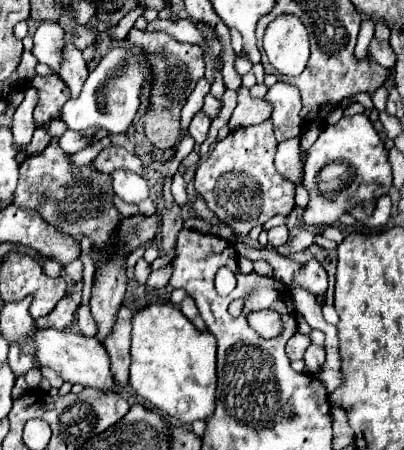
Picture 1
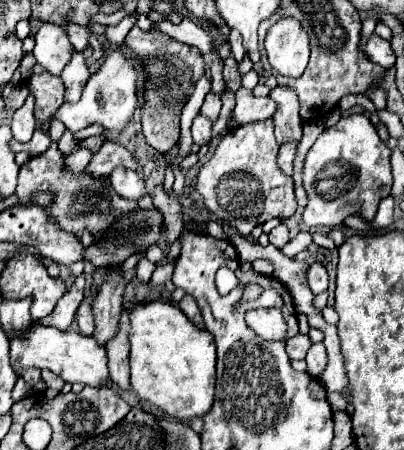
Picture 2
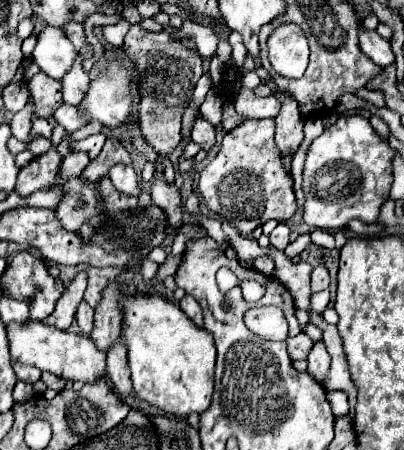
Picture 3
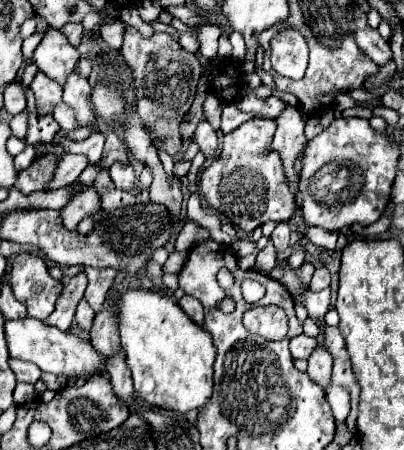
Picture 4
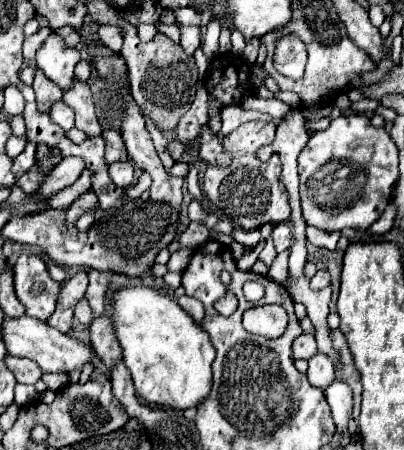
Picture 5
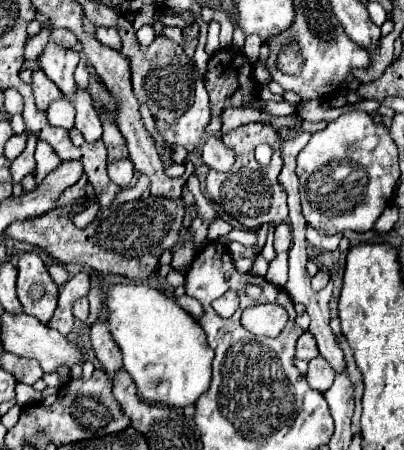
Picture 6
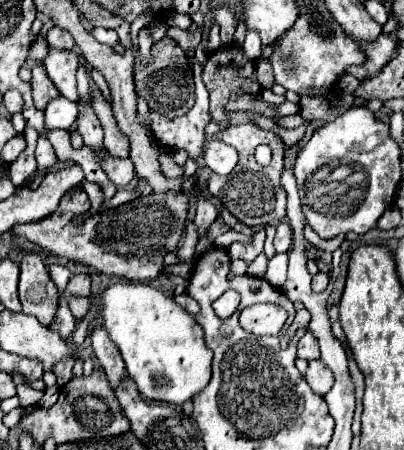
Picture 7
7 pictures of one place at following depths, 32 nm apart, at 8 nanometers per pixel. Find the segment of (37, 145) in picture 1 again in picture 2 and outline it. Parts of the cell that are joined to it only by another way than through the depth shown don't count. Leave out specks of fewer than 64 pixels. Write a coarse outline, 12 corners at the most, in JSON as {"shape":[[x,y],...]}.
{"shape":[[35,130],[30,142],[10,140],[12,152],[26,151],[31,156],[44,153],[51,139]]}

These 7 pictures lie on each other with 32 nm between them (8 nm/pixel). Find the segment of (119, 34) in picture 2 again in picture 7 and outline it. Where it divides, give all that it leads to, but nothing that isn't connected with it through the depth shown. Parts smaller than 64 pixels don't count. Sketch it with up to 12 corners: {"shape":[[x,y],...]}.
{"shape":[[92,28],[100,44],[118,44],[118,36],[106,28]]}

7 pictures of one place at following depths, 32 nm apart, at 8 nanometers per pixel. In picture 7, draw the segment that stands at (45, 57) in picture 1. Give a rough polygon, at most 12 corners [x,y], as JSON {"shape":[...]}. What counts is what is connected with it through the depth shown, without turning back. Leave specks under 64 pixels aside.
{"shape":[[50,50],[44,68],[64,98],[76,102],[78,56]]}

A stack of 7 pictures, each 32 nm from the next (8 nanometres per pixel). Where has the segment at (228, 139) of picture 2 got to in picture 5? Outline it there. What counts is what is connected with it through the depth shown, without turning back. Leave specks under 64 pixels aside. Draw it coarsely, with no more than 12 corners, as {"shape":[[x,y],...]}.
{"shape":[[246,122],[222,140],[228,168],[208,166],[206,198],[244,230],[290,218],[276,126]]}

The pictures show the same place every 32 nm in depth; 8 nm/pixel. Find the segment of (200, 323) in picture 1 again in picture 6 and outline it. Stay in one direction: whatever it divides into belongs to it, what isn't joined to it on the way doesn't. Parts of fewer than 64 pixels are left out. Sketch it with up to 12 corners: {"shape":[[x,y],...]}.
{"shape":[[190,296],[176,302],[196,320],[202,316],[202,306]]}

